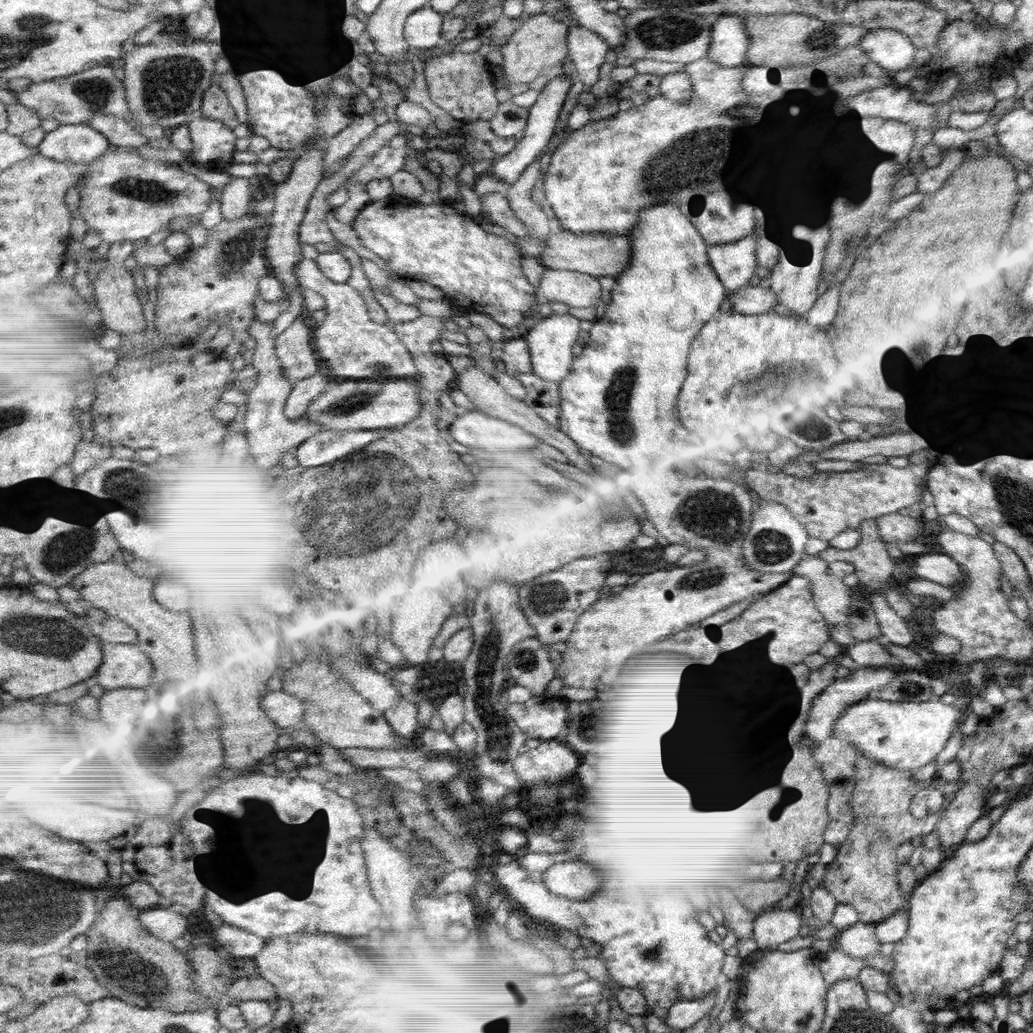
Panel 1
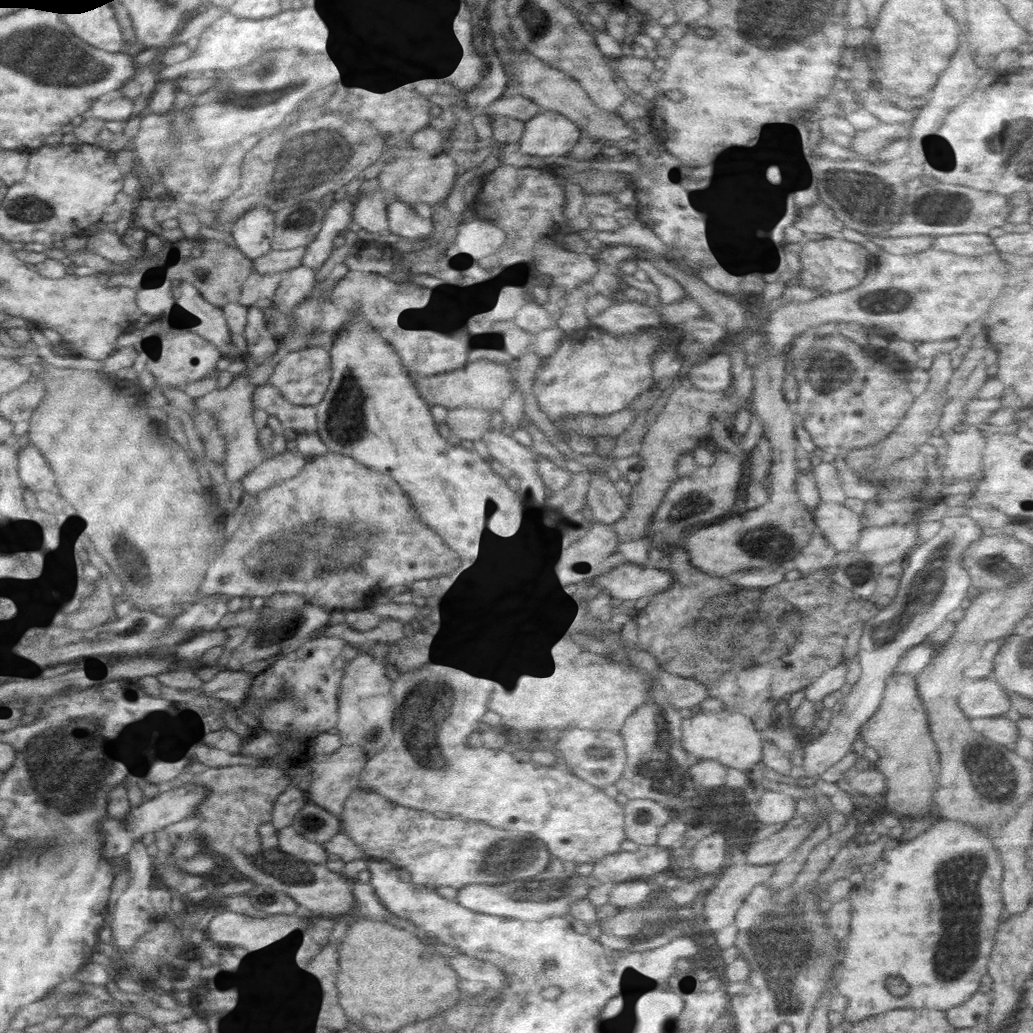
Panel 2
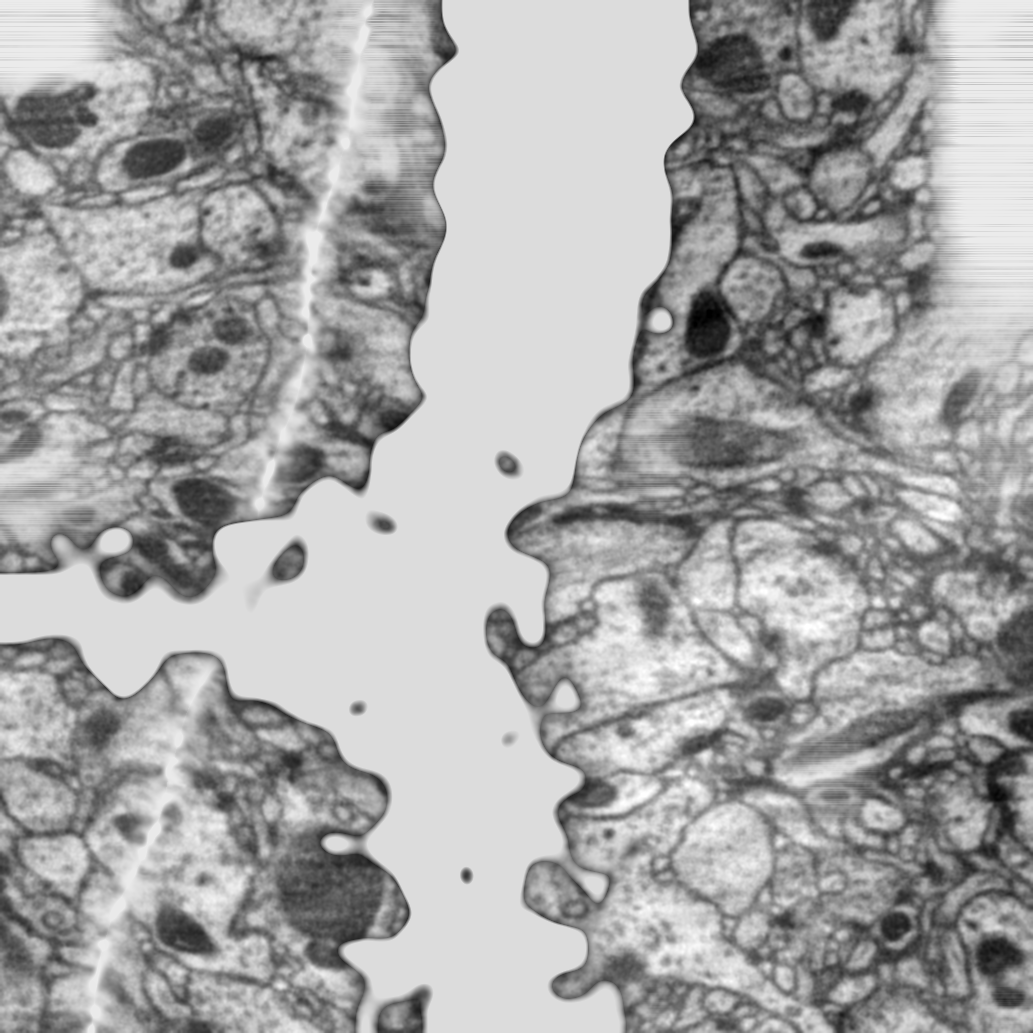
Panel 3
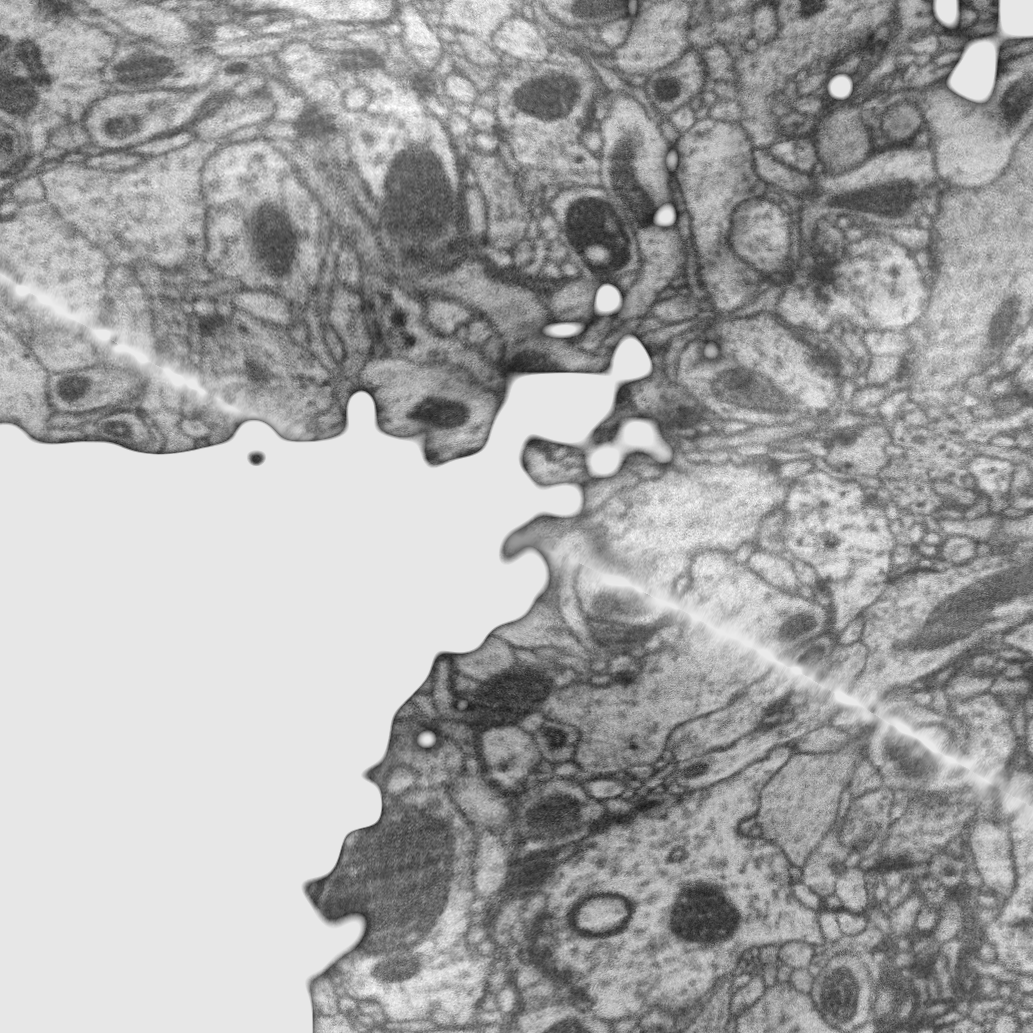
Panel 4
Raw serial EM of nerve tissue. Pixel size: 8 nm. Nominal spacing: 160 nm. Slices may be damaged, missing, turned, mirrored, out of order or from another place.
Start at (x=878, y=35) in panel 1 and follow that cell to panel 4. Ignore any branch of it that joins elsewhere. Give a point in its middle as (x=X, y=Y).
(x=900, y=123)

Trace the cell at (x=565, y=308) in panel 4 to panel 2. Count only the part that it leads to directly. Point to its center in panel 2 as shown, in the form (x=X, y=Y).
(x=483, y=385)

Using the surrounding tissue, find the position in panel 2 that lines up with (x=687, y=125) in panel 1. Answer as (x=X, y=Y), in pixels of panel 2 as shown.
(x=307, y=303)

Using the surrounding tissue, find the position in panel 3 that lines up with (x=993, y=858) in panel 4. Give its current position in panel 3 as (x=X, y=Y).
(x=942, y=927)

